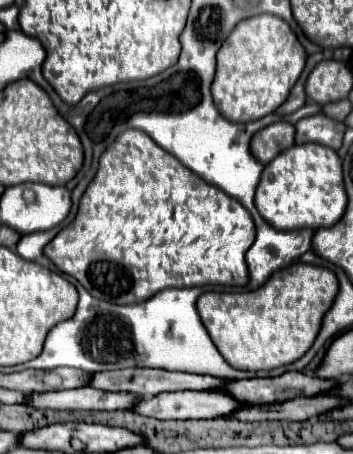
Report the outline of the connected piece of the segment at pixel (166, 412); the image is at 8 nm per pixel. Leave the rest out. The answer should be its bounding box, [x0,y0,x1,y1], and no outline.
[132,391,240,419]

